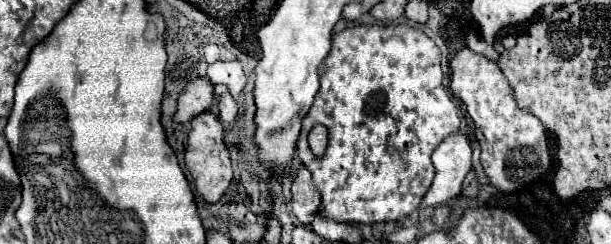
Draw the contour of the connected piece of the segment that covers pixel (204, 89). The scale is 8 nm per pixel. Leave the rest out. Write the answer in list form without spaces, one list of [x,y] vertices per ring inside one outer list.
[[[197,77],[181,91],[177,101],[177,113],[175,121],[185,123],[191,121],[195,115],[207,111],[215,103],[215,85],[209,81],[209,77]]]

